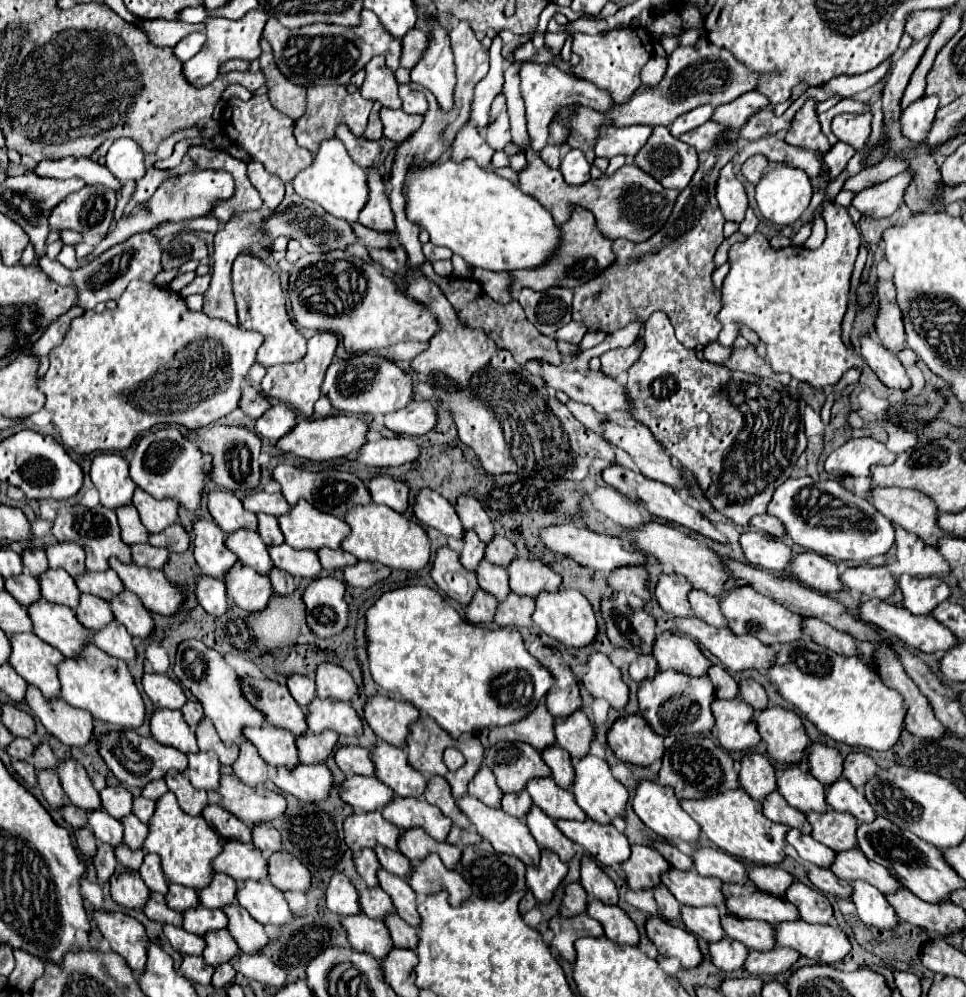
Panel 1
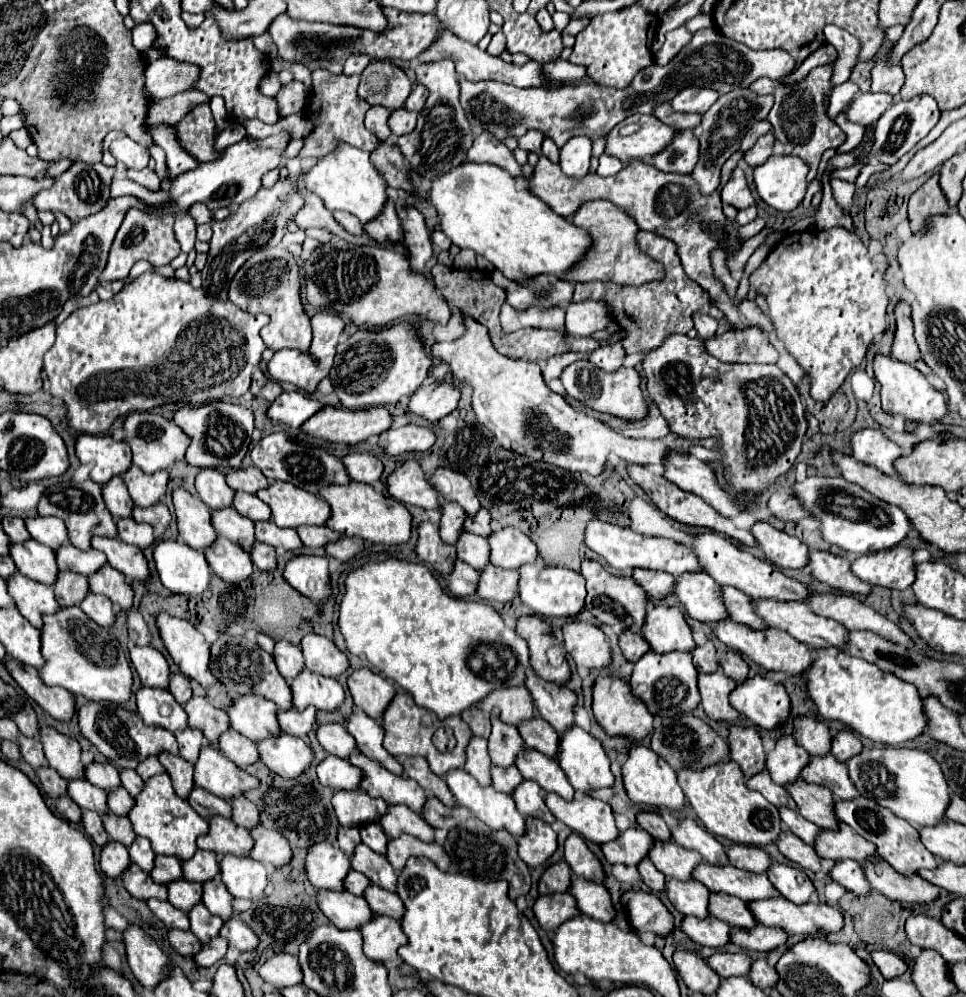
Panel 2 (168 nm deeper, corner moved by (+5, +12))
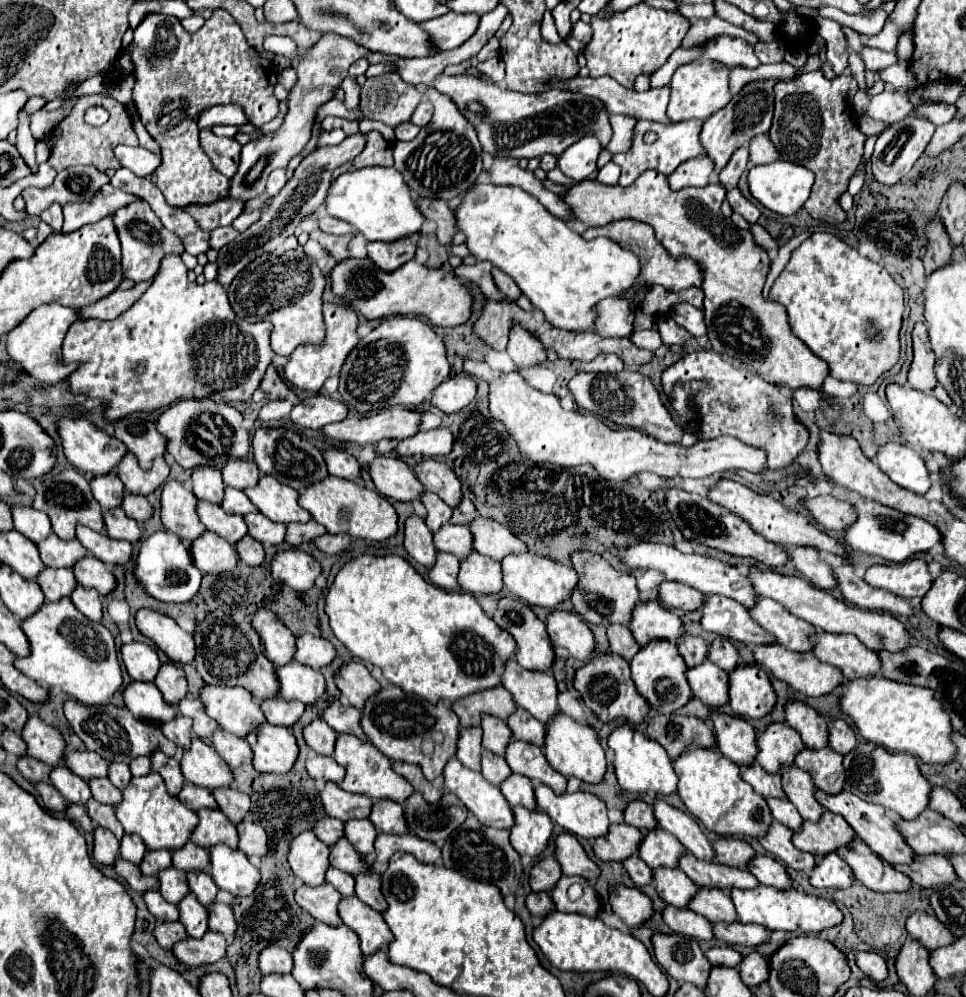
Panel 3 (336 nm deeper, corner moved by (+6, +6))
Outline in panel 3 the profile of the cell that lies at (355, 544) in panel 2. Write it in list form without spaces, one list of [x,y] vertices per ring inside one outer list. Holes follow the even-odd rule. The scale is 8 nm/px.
[[[329,532],[323,536],[317,536],[313,540],[313,544],[325,554],[337,554],[337,552],[345,550],[349,546],[349,542],[351,542],[351,538],[347,534],[329,534]]]

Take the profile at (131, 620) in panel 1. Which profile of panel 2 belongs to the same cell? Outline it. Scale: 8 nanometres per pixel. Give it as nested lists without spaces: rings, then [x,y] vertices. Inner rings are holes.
[[[112,566],[100,568],[98,572],[94,572],[94,576],[88,576],[88,584],[90,592],[110,598],[114,604],[120,606],[120,610],[126,612],[132,608],[134,590],[126,576],[122,576],[122,572],[118,572],[116,568]]]

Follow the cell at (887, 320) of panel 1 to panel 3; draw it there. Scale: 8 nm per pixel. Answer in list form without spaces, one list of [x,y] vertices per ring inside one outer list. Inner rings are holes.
[[[923,322],[915,324],[913,328],[913,364],[909,370],[909,386],[921,392],[931,392],[939,382],[935,376],[935,352],[931,348],[929,336],[927,336],[927,326]]]

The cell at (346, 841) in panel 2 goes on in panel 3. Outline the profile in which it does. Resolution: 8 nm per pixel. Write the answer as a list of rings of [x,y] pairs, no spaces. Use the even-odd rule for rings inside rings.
[[[323,816],[315,822],[313,832],[321,842],[331,846],[331,842],[335,842],[337,838],[343,836],[343,822],[337,818],[331,818],[331,816]]]

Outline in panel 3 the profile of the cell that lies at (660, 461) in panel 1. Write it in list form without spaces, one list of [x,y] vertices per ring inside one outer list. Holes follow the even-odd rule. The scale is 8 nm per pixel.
[[[719,480],[717,488],[713,488],[709,492],[709,498],[729,510],[733,510],[735,514],[739,514],[741,518],[745,518],[753,530],[757,530],[757,534],[761,534],[763,538],[769,538],[771,542],[775,544],[781,544],[781,546],[809,546],[809,548],[817,548],[817,550],[825,550],[825,552],[831,552],[835,556],[841,556],[841,558],[847,558],[847,546],[841,544],[837,538],[831,538],[827,536],[823,530],[819,530],[815,524],[811,524],[805,516],[801,516],[799,512],[783,506],[781,502],[773,500],[771,496],[765,496],[765,494],[757,494],[753,490],[749,490],[747,486],[735,482],[735,480]]]

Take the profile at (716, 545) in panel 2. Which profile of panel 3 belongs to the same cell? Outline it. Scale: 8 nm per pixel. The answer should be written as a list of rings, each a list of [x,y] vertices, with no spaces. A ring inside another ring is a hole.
[[[749,570],[749,578],[757,590],[759,596],[773,598],[775,602],[781,602],[789,612],[797,614],[799,618],[805,618],[807,622],[813,622],[817,628],[823,632],[831,634],[853,634],[857,636],[869,650],[879,652],[879,650],[889,650],[889,652],[905,652],[909,648],[911,634],[907,632],[905,624],[899,622],[893,614],[887,612],[871,612],[871,610],[861,610],[857,606],[851,606],[833,594],[813,586],[805,578],[799,576],[783,576],[773,570]]]

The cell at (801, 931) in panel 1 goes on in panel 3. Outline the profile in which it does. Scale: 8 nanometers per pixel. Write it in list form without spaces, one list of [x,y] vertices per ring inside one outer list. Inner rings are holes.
[[[755,886],[751,890],[731,888],[731,898],[737,908],[737,920],[739,922],[755,922],[769,930],[787,930],[787,932],[821,932],[825,928],[837,926],[843,920],[843,912],[837,908],[833,900],[825,900],[819,896],[811,896],[799,890],[779,890],[773,886]]]

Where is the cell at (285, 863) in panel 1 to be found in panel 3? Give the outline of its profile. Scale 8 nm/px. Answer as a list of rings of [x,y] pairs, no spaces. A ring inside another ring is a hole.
[[[245,818],[243,822],[237,824],[237,832],[239,832],[237,848],[241,852],[245,852],[247,856],[255,856],[255,858],[261,858],[265,854],[265,850],[267,850],[267,834],[259,824]]]

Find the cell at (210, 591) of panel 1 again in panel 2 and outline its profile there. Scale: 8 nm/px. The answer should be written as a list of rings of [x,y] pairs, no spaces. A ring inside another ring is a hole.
[[[158,542],[154,548],[156,570],[162,584],[176,594],[198,596],[208,590],[212,570],[204,554],[180,542]]]

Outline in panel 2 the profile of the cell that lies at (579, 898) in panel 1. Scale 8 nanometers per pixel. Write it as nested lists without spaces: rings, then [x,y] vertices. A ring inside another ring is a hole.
[[[558,862],[552,864],[540,878],[538,890],[542,896],[548,894],[556,894],[556,892],[568,892],[570,890],[570,882],[572,882],[572,870],[566,862]]]

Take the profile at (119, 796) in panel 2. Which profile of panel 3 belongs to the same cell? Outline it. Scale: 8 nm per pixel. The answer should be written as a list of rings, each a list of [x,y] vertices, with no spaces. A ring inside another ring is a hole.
[[[91,778],[89,782],[89,788],[91,788],[91,794],[95,800],[103,802],[103,804],[111,804],[115,806],[119,800],[121,800],[121,790],[115,788],[109,778]]]

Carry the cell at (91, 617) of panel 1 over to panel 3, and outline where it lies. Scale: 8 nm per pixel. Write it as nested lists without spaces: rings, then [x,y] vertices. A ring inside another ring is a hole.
[[[45,566],[37,574],[35,582],[43,590],[45,598],[53,600],[53,602],[63,596],[69,596],[73,592],[73,586],[77,586],[73,572],[69,568],[49,568],[49,566]]]

